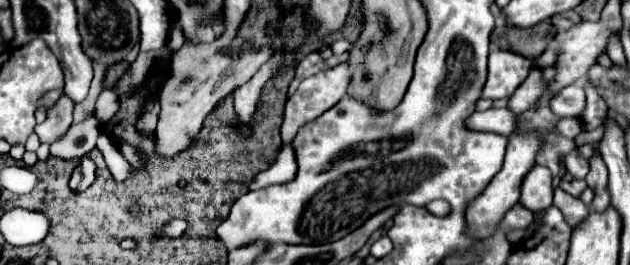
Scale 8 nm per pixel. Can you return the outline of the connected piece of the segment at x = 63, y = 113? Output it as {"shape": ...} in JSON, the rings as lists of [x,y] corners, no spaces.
{"shape":[[[62,95],[56,107],[50,109],[48,119],[36,125],[36,135],[40,143],[54,143],[60,137],[64,137],[72,125],[72,111],[74,111],[74,103],[66,95]]]}

